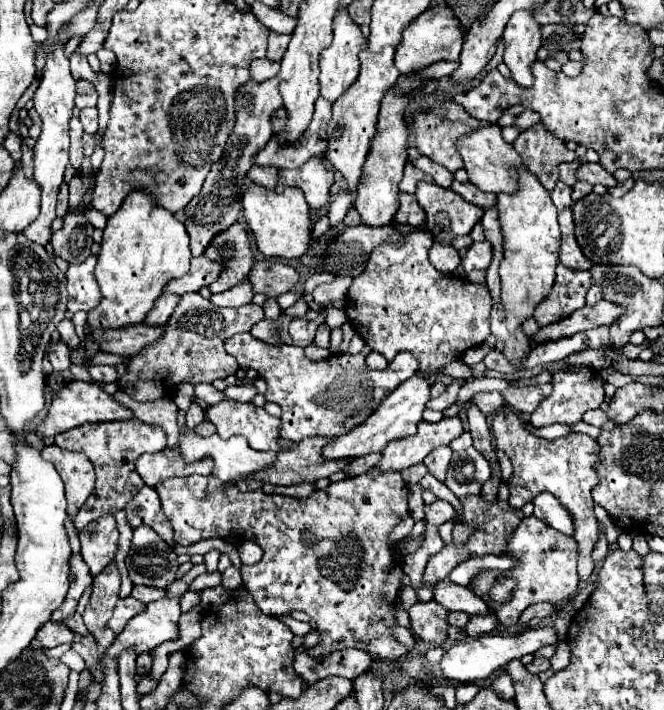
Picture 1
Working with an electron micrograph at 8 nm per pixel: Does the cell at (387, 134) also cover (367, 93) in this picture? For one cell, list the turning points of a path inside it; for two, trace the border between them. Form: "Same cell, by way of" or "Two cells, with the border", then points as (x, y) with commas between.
Two cells, with the border (357, 188), (362, 178), (366, 157), (369, 155), (377, 133), (378, 113), (380, 112), (382, 99), (393, 88)

